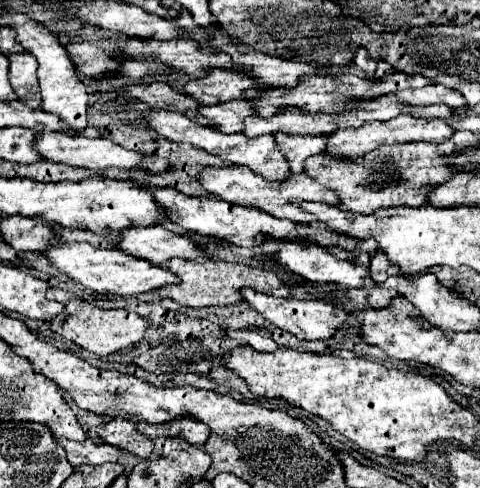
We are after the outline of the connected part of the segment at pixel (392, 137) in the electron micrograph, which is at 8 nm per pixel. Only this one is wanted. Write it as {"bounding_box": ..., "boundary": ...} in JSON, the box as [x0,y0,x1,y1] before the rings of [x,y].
{"bounding_box":[328,115,456,159],"boundary":[[[398,115],[398,119],[390,119],[388,123],[372,121],[364,123],[358,129],[340,129],[332,135],[328,135],[328,153],[332,155],[344,155],[358,159],[370,151],[374,151],[380,145],[392,145],[392,143],[412,143],[412,141],[430,141],[430,143],[442,143],[450,139],[456,133],[456,129],[438,117],[412,117],[412,115]]]}

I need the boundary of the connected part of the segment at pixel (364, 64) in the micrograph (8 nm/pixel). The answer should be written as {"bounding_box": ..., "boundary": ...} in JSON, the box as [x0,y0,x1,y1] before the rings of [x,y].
{"bounding_box":[354,49,376,77],"boundary":[[[358,49],[356,53],[354,53],[354,63],[362,69],[362,71],[366,71],[370,77],[374,75],[374,69],[376,69],[376,61],[368,55],[368,51],[366,49]]]}

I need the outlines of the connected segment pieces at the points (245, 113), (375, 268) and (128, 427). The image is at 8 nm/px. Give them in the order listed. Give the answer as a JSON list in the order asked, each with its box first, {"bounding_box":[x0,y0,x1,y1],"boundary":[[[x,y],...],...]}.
[{"bounding_box":[200,101,256,133],"boundary":[[[228,101],[222,105],[200,107],[200,113],[216,123],[218,131],[238,133],[244,131],[244,119],[256,115],[256,107],[250,101]]]},{"bounding_box":[370,251,401,284],"boundary":[[[378,251],[370,262],[370,277],[375,283],[382,284],[390,276],[401,275],[397,265],[392,264],[386,255]]]},{"bounding_box":[98,419,154,459],"boundary":[[[110,419],[108,423],[102,423],[98,427],[98,435],[102,437],[104,443],[118,447],[122,451],[128,451],[130,455],[138,457],[138,459],[148,459],[148,455],[154,449],[152,439],[140,435],[136,431],[134,423],[128,423],[126,419]]]}]

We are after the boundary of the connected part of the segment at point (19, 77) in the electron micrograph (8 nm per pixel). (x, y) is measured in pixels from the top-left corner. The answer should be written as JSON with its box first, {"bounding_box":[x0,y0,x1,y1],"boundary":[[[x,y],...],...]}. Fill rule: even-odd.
{"bounding_box":[8,53,42,109],"boundary":[[[12,53],[8,55],[10,61],[10,85],[18,99],[28,105],[30,109],[40,109],[42,97],[40,97],[40,87],[38,87],[38,61],[30,53]]]}

